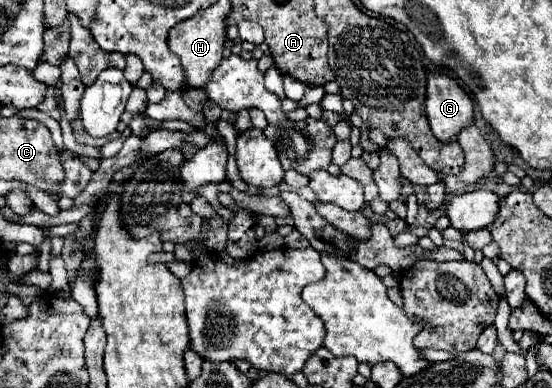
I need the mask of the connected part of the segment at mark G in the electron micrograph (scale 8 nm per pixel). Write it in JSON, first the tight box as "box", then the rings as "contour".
{"box":[425,73,473,143],"contour":[[[427,73],[425,111],[427,111],[427,119],[429,119],[433,135],[437,135],[437,139],[443,143],[453,141],[465,125],[473,123],[473,101],[471,101],[471,97],[447,73]]]}

